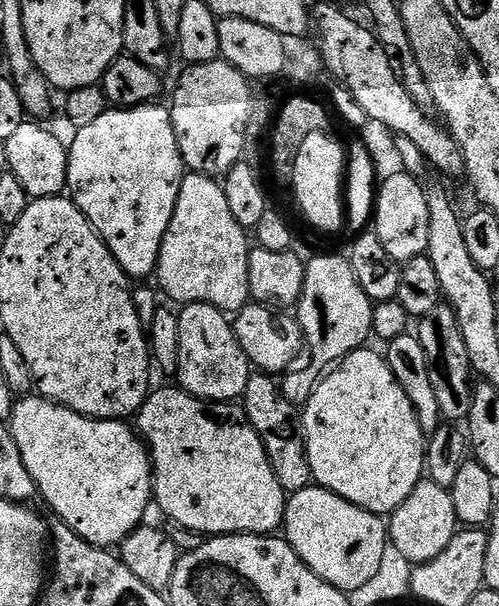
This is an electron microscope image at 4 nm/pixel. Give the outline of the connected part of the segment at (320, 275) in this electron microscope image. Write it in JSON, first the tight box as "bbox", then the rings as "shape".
{"bbox":[280,255,374,405],"shape":[[[344,255],[317,256],[306,263],[303,294],[295,306],[295,319],[301,326],[307,356],[309,352],[313,361],[306,366],[305,372],[290,371],[280,381],[282,394],[292,404],[305,405],[313,389],[334,365],[357,348],[366,347],[368,340],[365,339],[373,336],[373,306],[374,301],[370,300],[363,286],[359,286],[359,278],[355,278],[355,270],[351,270]]]}

